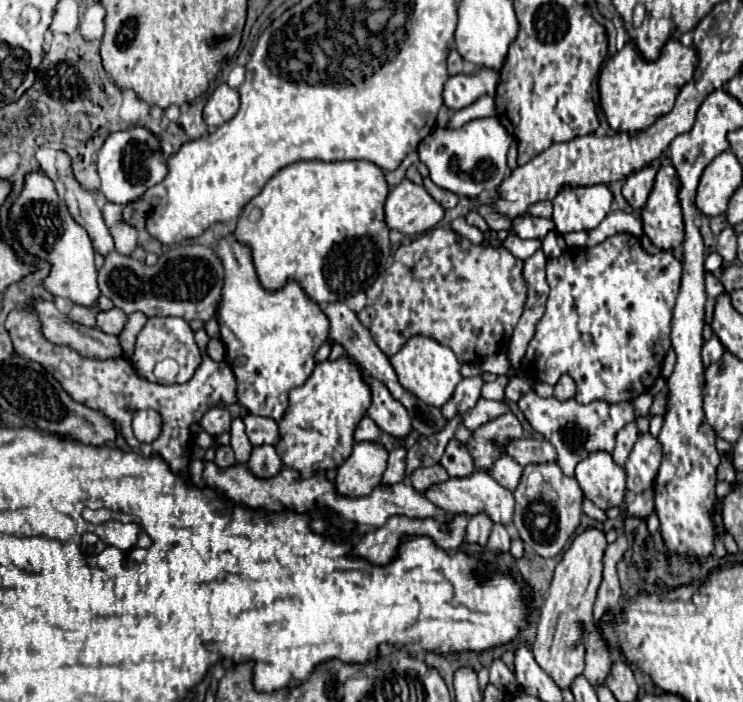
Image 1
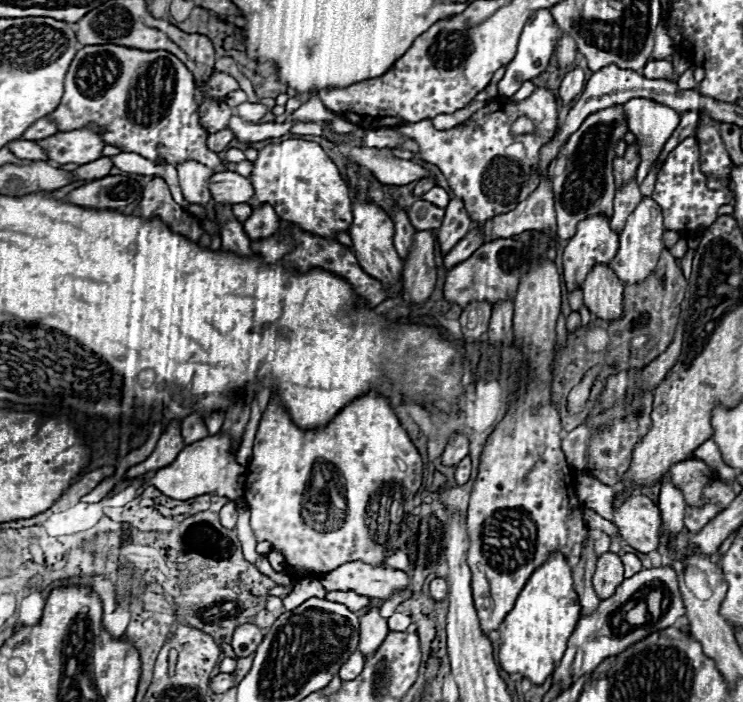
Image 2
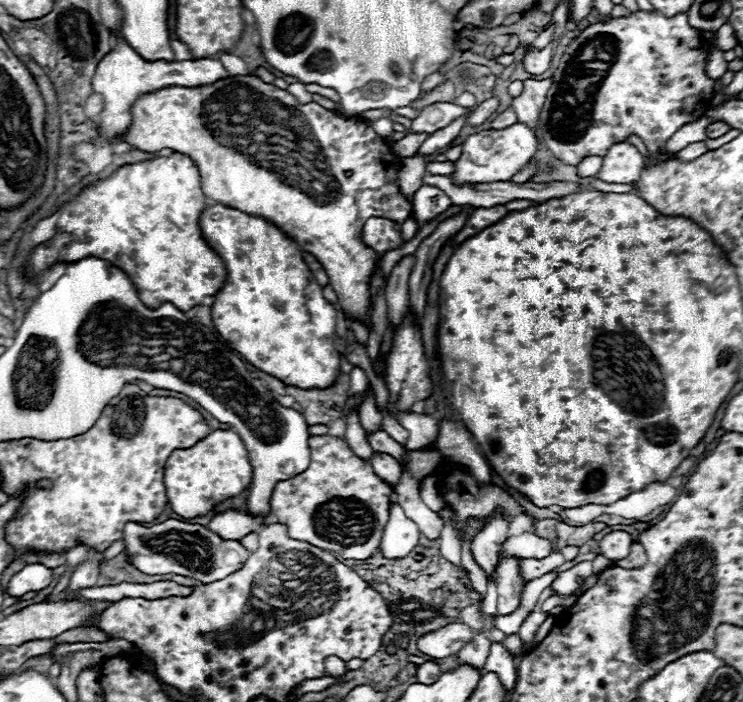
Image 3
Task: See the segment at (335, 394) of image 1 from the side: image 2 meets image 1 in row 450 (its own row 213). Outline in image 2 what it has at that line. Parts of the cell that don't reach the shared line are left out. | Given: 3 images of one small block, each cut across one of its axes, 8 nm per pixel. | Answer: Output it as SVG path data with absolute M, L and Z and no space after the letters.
M284 140L280 144L268 144L258 152L252 166L250 180L256 190L256 198L272 204L280 220L294 222L302 230L322 238L336 238L340 230L348 230L352 222L348 186L336 164L316 142Z

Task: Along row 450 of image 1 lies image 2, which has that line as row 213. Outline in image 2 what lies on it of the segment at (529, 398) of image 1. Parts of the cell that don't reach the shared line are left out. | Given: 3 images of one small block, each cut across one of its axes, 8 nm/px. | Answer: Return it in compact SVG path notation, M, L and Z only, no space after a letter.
M616 104L606 110L590 114L582 126L570 136L562 152L550 162L548 176L552 180L556 220L558 220L558 236L570 240L576 232L576 224L592 214L612 216L612 200L616 192L614 174L612 174L612 158L616 142L624 138L628 132L624 106Z

